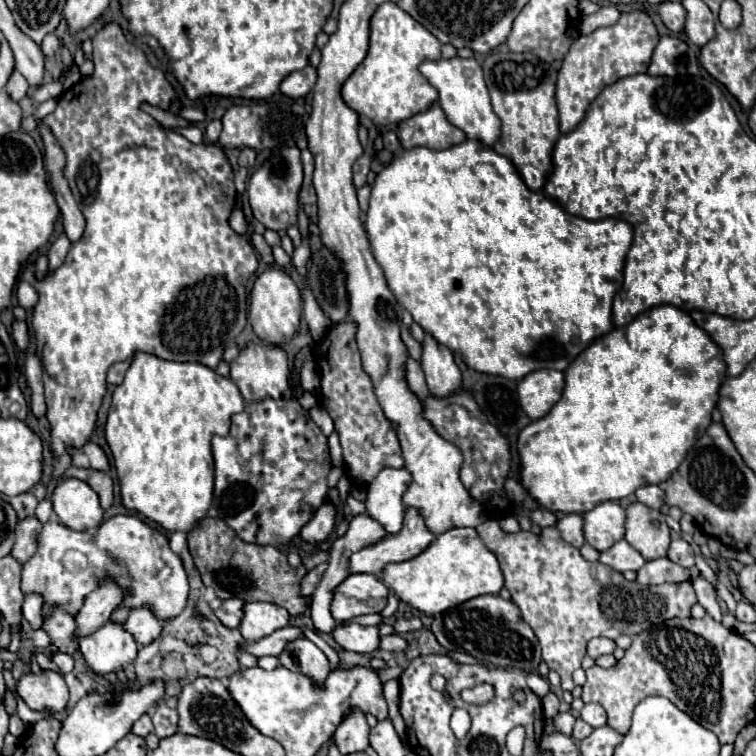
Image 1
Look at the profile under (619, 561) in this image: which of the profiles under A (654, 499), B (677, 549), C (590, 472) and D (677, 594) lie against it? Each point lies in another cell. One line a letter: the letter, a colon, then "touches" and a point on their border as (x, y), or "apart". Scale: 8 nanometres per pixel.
A: apart
B: apart
C: apart
D: touches (610, 567)

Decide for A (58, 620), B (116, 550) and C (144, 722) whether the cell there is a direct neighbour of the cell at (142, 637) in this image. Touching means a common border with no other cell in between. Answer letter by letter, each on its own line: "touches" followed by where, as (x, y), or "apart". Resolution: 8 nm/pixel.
A: apart
B: touches (150, 608)
C: apart

